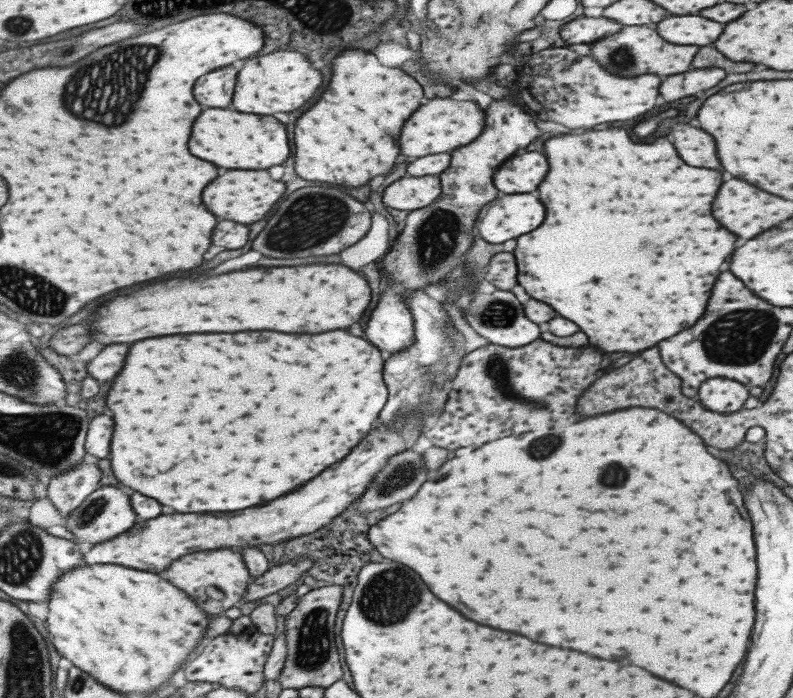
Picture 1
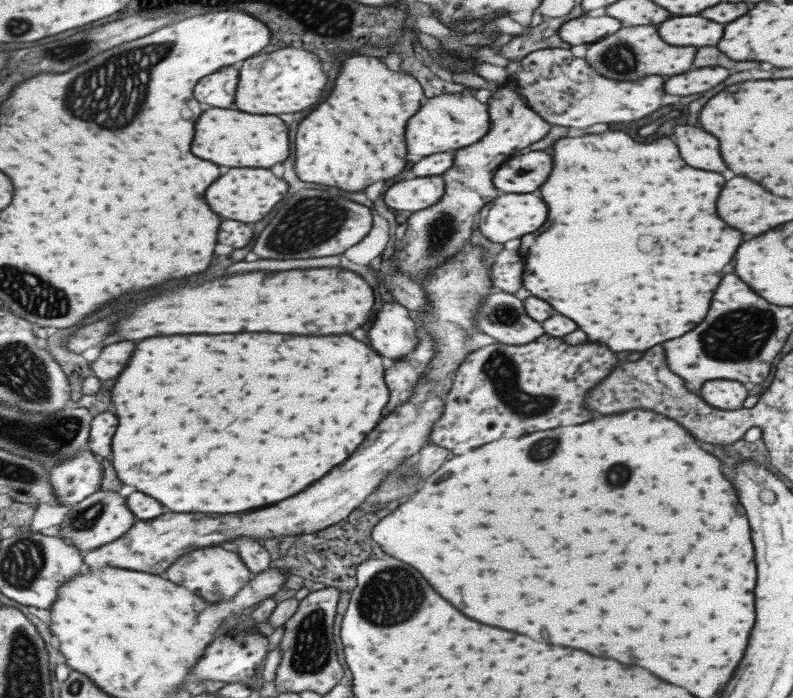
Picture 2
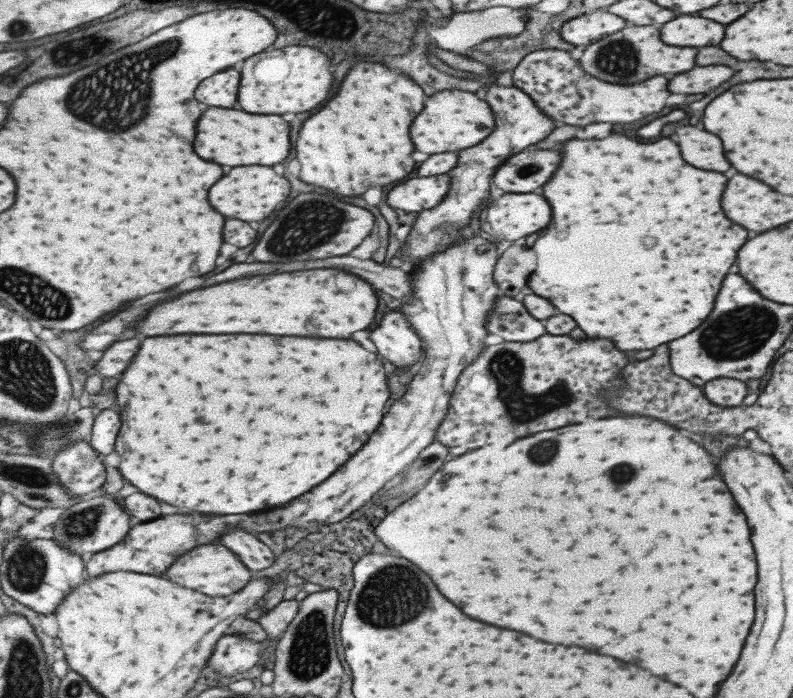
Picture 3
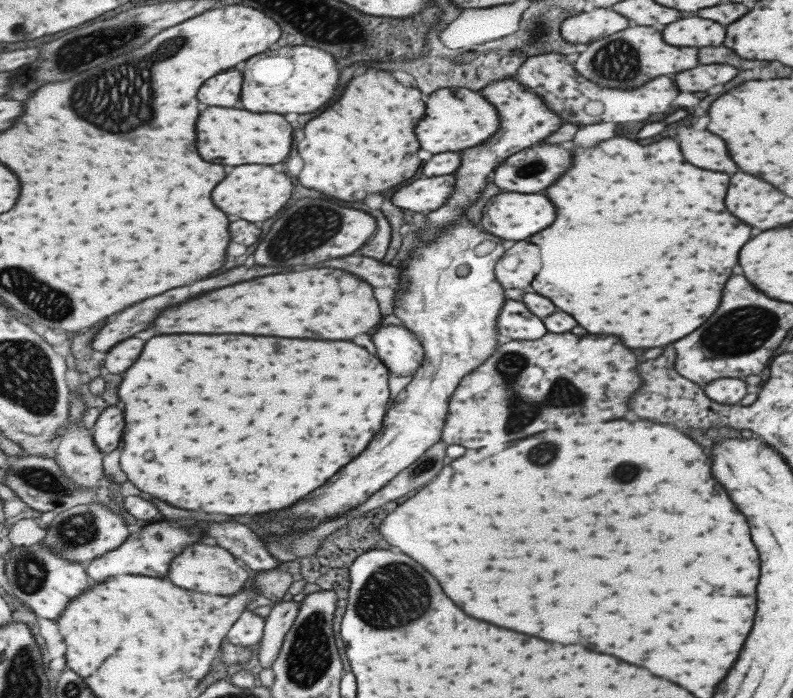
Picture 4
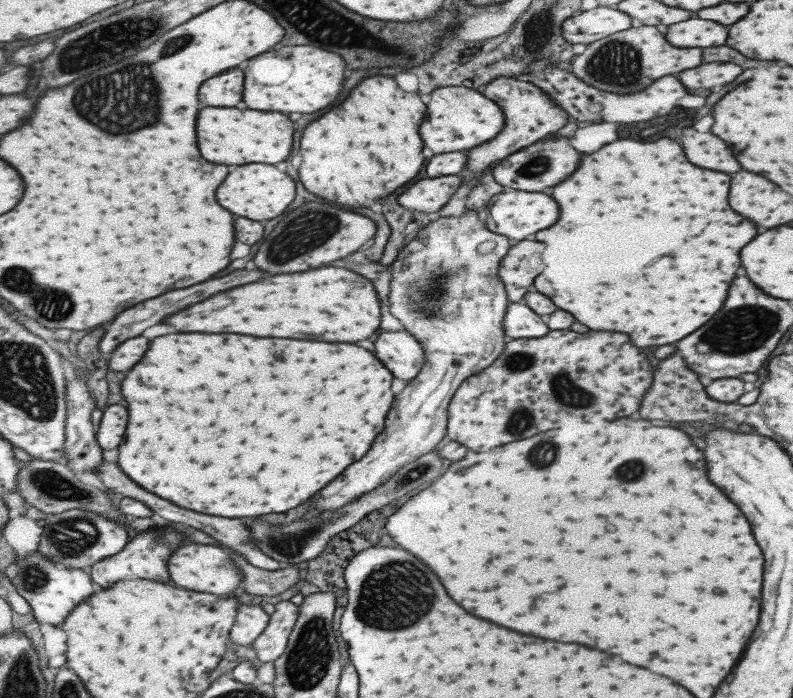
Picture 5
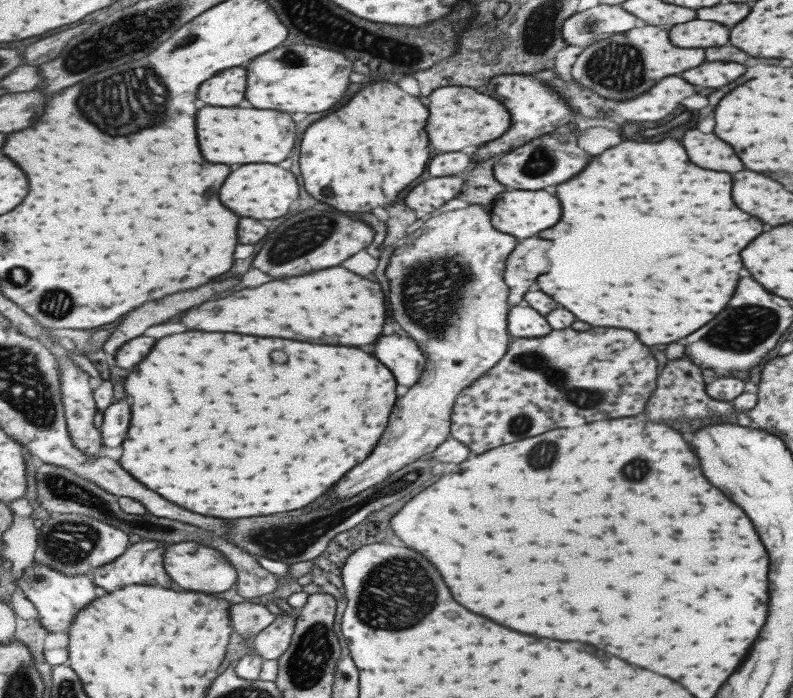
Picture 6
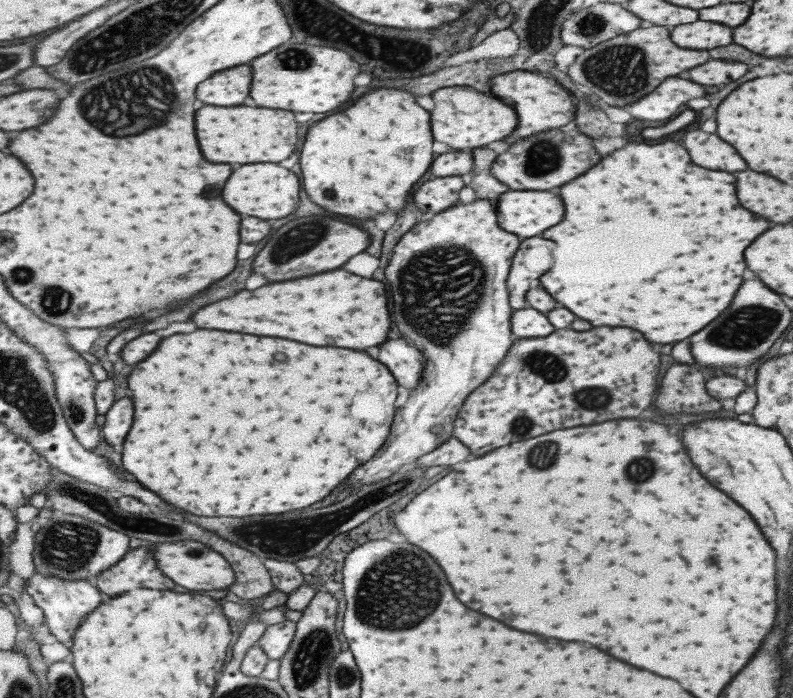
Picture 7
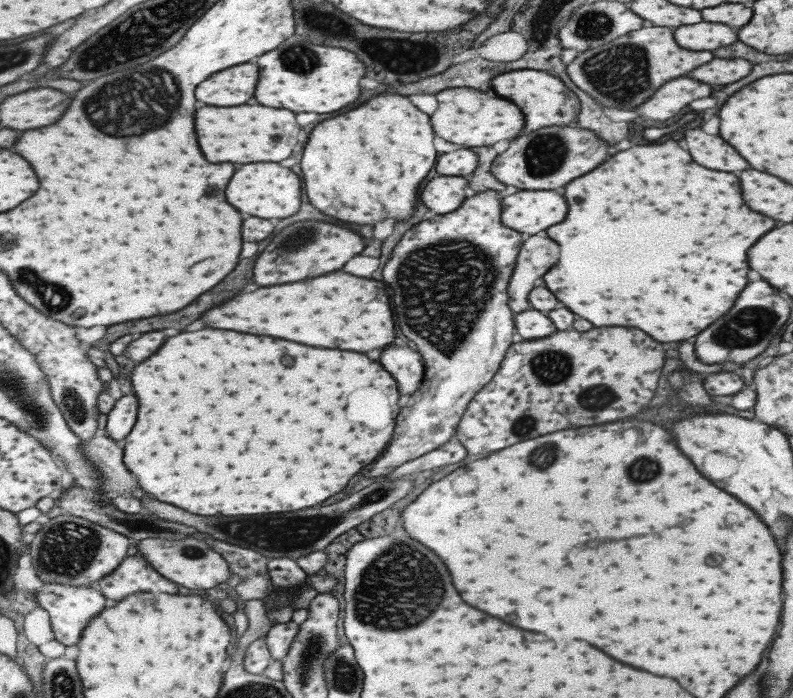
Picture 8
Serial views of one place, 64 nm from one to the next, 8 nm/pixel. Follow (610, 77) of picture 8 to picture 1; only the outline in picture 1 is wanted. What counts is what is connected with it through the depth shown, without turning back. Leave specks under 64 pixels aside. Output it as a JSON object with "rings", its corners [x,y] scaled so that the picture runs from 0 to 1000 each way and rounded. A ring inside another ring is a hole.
{"rings":[[[788,37],[783,40],[783,49],[773,49],[773,54],[760,54],[758,60],[750,60],[743,66],[743,80],[760,97],[768,100],[768,106],[783,106],[786,112],[806,109],[806,106],[828,106],[828,109],[846,109],[866,103],[874,86],[874,77],[879,66],[849,66],[841,63],[828,52],[823,40],[816,37]]]}

